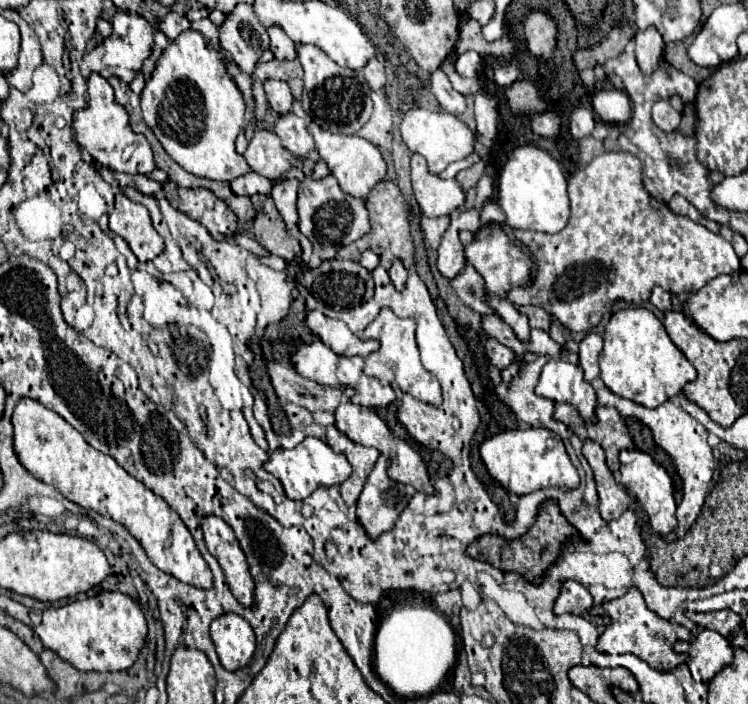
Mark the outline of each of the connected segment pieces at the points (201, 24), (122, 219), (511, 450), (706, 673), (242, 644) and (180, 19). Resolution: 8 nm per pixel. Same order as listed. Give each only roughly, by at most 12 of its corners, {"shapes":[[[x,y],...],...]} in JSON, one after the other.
{"shapes":[[[212,20],[192,22],[202,32],[212,46],[218,44],[218,26]],[[116,194],[110,230],[140,262],[164,252],[146,206]],[[542,426],[480,446],[494,480],[518,496],[576,488],[562,438]],[[714,630],[690,642],[690,672],[710,682],[732,662],[732,644]],[[214,618],[210,636],[224,668],[252,660],[256,636],[246,618]],[[168,12],[158,24],[170,40],[190,28],[186,16]]]}

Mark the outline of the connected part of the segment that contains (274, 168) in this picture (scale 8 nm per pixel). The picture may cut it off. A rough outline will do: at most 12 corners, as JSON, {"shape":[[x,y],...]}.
{"shape":[[254,130],[244,156],[274,182],[294,154],[272,130]]}

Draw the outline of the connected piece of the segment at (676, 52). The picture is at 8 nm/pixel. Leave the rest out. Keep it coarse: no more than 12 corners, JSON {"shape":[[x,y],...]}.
{"shape":[[690,40],[664,46],[664,58],[698,84],[713,69],[698,68],[686,56]]}

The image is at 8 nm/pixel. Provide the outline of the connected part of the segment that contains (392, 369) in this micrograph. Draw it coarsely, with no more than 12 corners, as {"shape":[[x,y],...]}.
{"shape":[[382,308],[362,338],[380,350],[364,372],[416,400],[442,404],[422,366],[414,318]]}

